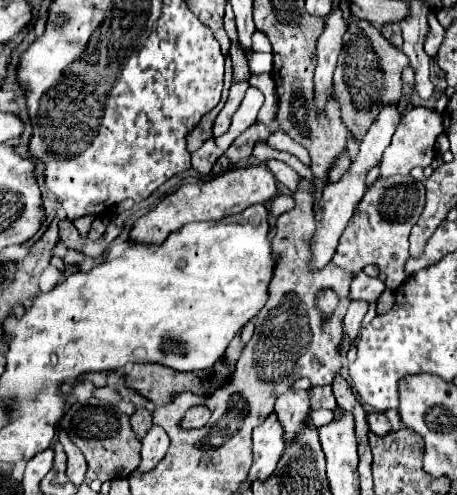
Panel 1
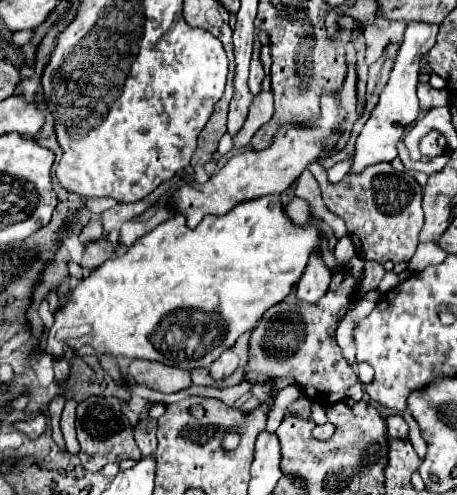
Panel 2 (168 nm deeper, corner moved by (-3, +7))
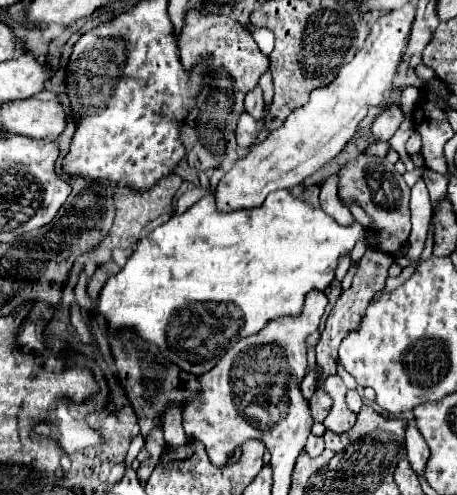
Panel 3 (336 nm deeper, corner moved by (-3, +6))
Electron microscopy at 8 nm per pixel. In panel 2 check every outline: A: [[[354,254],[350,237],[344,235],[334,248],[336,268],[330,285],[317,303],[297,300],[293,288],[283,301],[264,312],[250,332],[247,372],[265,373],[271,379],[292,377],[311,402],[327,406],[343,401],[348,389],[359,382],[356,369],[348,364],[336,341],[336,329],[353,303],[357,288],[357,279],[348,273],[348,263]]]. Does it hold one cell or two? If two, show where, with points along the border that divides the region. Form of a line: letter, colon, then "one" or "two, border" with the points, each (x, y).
A: one

